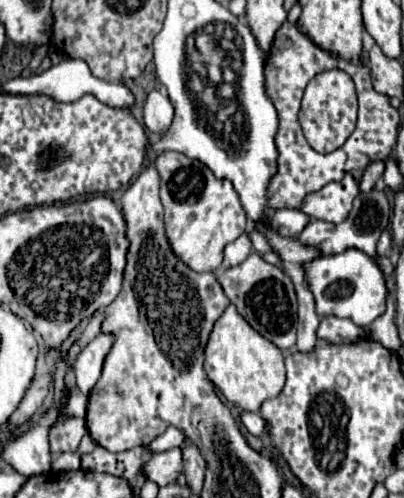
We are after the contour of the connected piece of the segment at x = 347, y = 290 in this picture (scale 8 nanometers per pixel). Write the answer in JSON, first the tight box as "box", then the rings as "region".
{"box":[304,249,386,327],"region":[[[348,249],[340,255],[328,255],[322,259],[314,259],[304,265],[306,279],[316,297],[316,313],[348,317],[358,327],[368,327],[376,317],[386,311],[386,285],[384,275],[374,259],[364,255],[358,249]]]}

